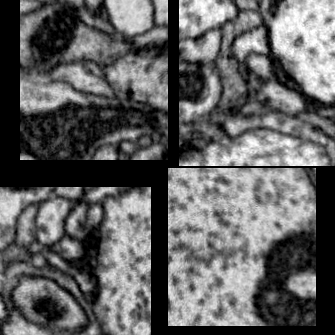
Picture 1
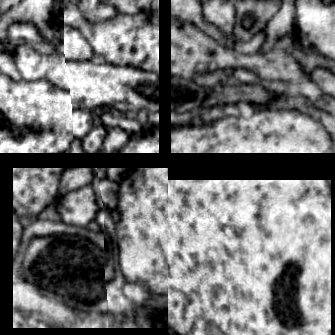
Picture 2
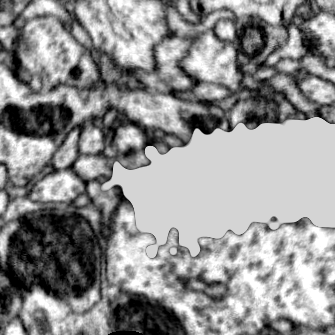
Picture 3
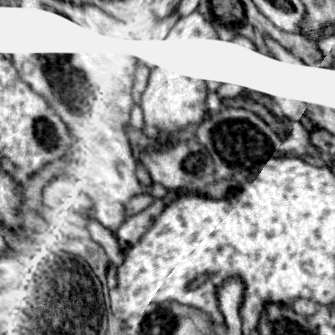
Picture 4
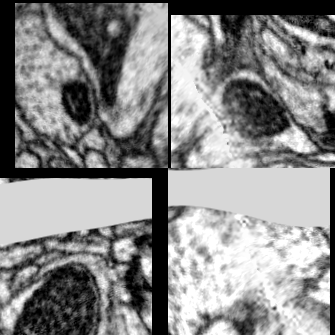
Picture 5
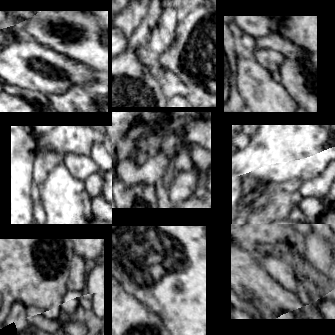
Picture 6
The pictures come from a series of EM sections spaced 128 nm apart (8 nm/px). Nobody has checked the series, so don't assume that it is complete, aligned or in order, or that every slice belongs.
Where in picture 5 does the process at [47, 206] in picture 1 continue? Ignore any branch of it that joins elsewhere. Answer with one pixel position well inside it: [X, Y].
[26, 273]

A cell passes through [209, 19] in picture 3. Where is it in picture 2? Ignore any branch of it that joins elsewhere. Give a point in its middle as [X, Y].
[181, 5]

